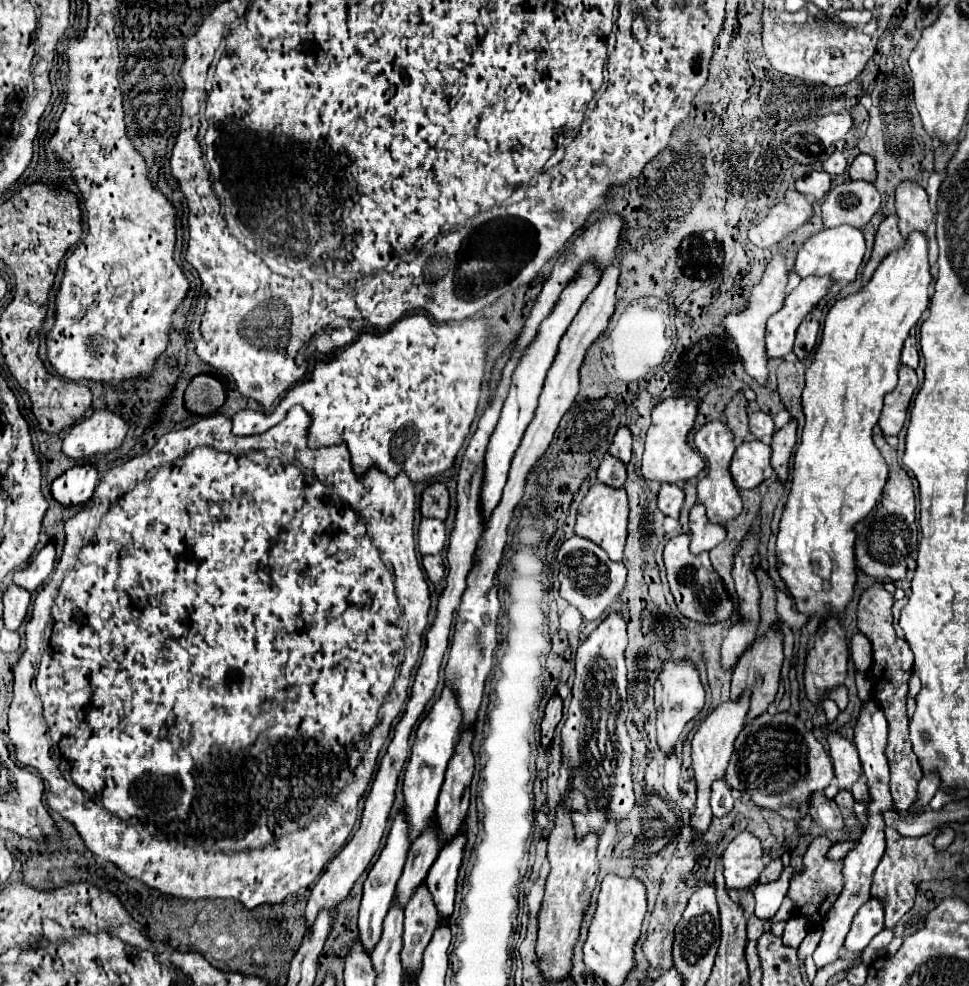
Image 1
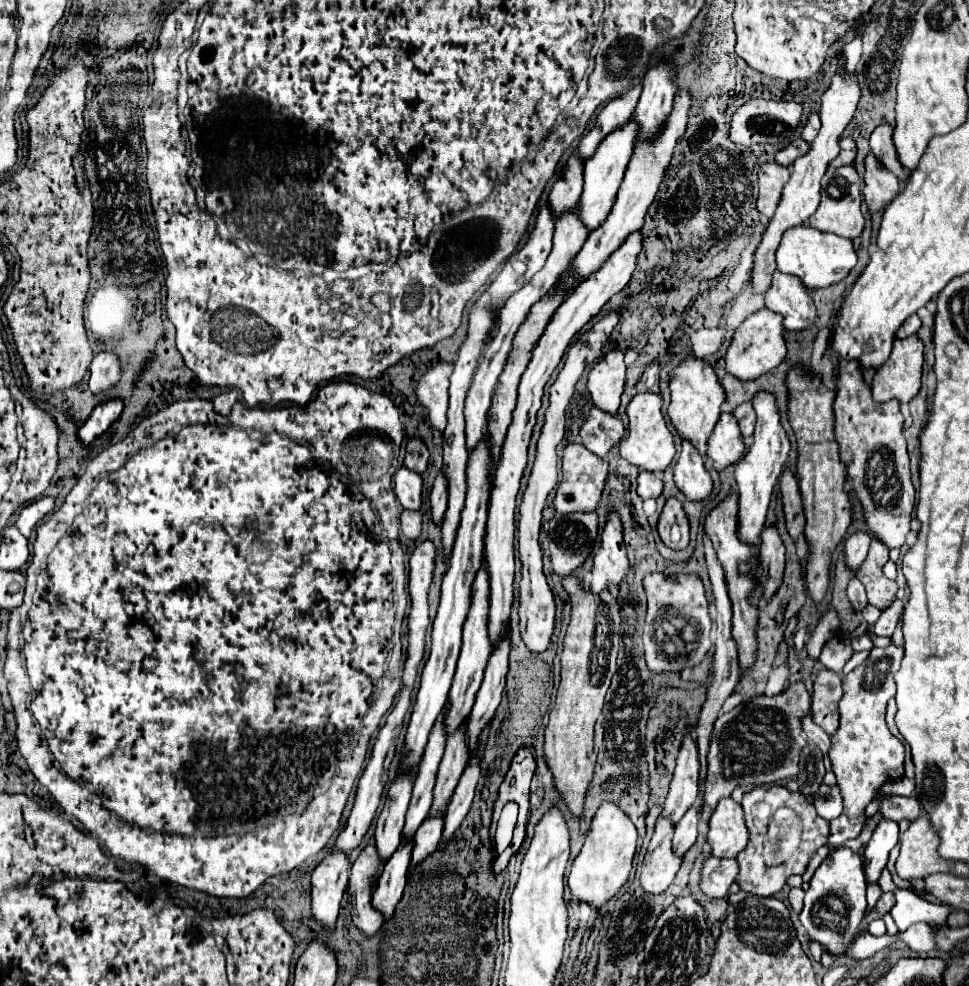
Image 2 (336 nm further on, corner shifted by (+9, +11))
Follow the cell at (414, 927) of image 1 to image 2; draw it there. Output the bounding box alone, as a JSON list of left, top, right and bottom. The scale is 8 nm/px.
[430,721,468,815]

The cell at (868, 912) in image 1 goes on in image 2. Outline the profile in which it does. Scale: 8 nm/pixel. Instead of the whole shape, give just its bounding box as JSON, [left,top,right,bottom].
[866,821,898,883]

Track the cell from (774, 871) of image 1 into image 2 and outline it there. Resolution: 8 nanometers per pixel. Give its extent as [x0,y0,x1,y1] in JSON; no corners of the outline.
[700,857,738,897]

